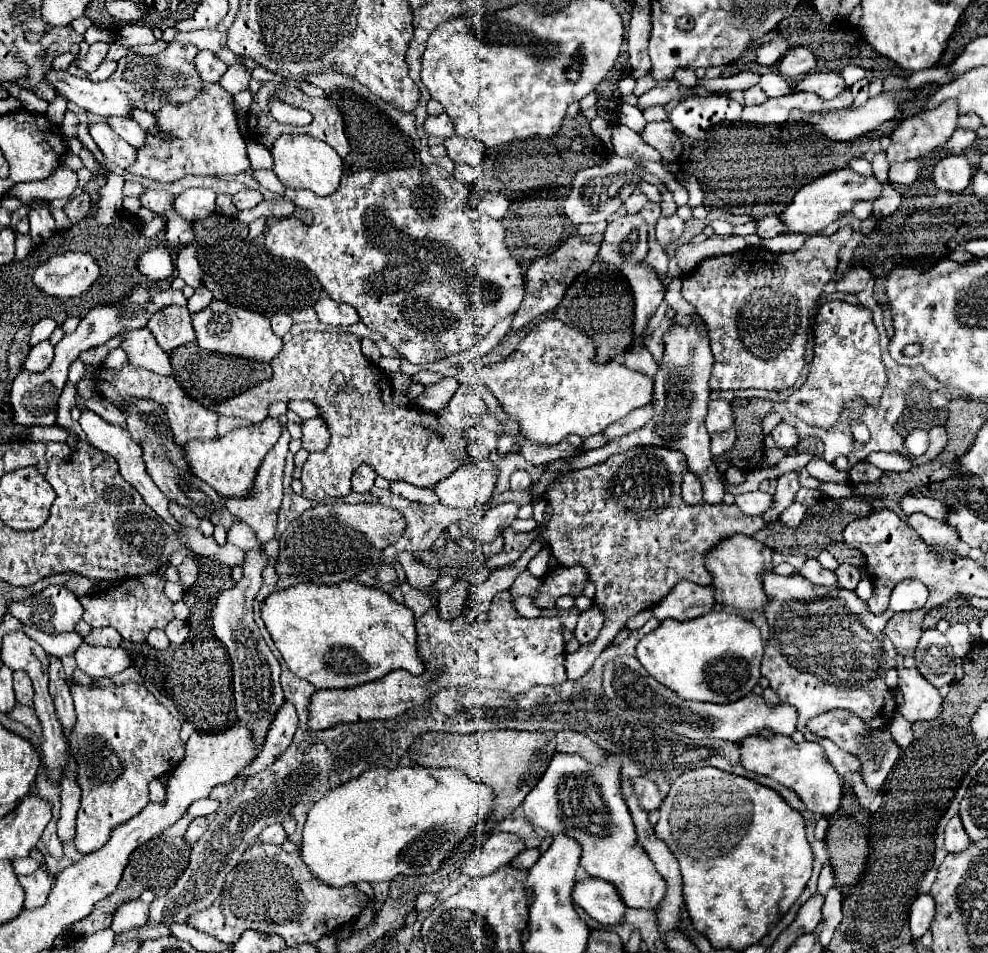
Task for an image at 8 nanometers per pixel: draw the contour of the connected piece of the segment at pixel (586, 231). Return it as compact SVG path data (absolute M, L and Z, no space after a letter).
M599 222L596 224L581 224L577 227L578 234L582 236L589 236L594 233L604 233L605 229L607 227L607 222Z

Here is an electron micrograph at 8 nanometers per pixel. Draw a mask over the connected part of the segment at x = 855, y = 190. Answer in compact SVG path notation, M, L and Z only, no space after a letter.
M842 168L842 170L832 170L824 176L820 176L818 180L806 184L804 188L798 190L798 194L794 196L792 204L782 212L782 218L788 226L788 232L820 232L824 230L828 224L836 222L838 218L842 218L844 214L852 212L854 204L866 200L866 202L874 202L880 192L882 192L884 184L872 174L872 176L862 176L856 174L852 168Z

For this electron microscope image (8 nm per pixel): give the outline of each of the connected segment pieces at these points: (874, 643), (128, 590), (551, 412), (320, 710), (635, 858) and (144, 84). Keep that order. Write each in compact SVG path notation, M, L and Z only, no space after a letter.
M768 572L764 574L764 592L768 594L768 600L770 600L764 612L770 626L770 642L762 658L762 676L770 680L770 686L778 692L780 702L786 702L798 708L798 730L806 736L808 742L818 742L824 748L836 772L840 776L844 776L844 772L858 772L860 770L858 758L854 758L852 754L846 754L844 750L834 746L834 742L814 736L806 728L806 722L832 708L846 708L854 712L856 716L860 716L862 720L866 720L870 728L880 728L888 724L888 720L892 718L896 710L894 694L884 682L884 674L896 666L896 650L892 642L886 640L882 634L888 616L874 616L870 612L864 612L858 616L842 618L838 614L832 614L832 590L814 586L802 574L778 576L774 572Z
M146 574L142 578L124 580L120 586L92 596L82 596L80 604L84 606L84 622L94 628L112 626L128 642L144 642L146 634L152 628L164 628L172 618L172 602L164 596L164 580L158 574Z
M550 318L534 326L534 330L522 340L514 354L498 364L478 370L478 376L498 398L504 414L518 424L520 434L538 446L558 444L570 434L578 434L582 438L602 434L602 430L618 418L624 418L628 412L652 402L654 392L654 382L648 376L638 374L618 362L596 362L596 350L592 348L592 340L586 334L580 334L560 320Z
M502 590L492 598L490 610L488 610L488 622L476 624L468 622L464 616L458 616L454 620L440 618L438 608L430 608L418 622L418 656L424 662L424 672L420 676L412 676L404 670L392 670L380 680L374 680L370 684L362 684L356 688L346 690L318 690L312 696L310 704L310 730L324 730L334 724L342 722L360 722L360 720L392 720L402 716L404 712L422 706L424 702L430 702L442 688L476 688L476 690L506 690L510 694L526 692L534 686L558 686L566 682L564 672L564 636L562 636L562 620L560 616L554 618L524 618L514 608L514 600L510 590Z
M556 752L552 762L548 764L544 776L540 778L540 782L526 796L526 800L522 804L524 814L534 826L546 830L550 836L564 834L564 836L574 838L582 846L580 866L590 876L612 882L618 888L626 906L654 910L654 906L658 904L658 900L662 900L662 896L666 892L666 882L656 872L652 860L642 850L642 844L636 838L634 822L632 822L630 810L626 806L624 794L622 794L622 758L620 758L620 754L614 754L614 752L606 752L604 756L606 758L602 764L590 764L582 754Z
M170 42L168 48L156 56L124 56L118 60L118 70L106 82L92 82L88 78L76 78L62 70L48 70L44 80L54 88L56 94L74 102L82 110L98 116L130 116L130 108L142 108L146 112L156 112L168 102L188 102L200 88L202 80L194 68L194 46L182 46Z

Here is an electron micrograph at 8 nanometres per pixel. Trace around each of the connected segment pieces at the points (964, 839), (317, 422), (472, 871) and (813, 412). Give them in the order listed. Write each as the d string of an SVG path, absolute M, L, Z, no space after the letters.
M960 816L950 818L944 836L946 836L946 850L948 850L948 852L962 852L962 850L966 850L966 846L970 844L970 838L968 838L968 834L964 832L964 826L962 826L962 822L960 822Z
M312 418L302 424L302 446L308 452L326 450L330 442L330 430L328 424L322 418Z
M490 832L484 846L466 854L464 860L460 860L458 868L464 876L470 878L488 876L500 866L508 864L522 850L524 850L524 842L516 834Z
M840 300L820 306L814 326L814 360L810 362L808 380L786 398L788 412L810 426L830 430L840 422L846 406L854 400L878 408L886 388L888 376L872 312L866 306Z

